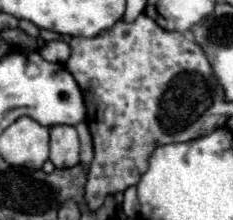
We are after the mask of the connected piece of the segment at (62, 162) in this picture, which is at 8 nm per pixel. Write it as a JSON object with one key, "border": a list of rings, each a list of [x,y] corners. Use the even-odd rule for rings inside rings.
{"border":[[[73,126],[51,128],[51,158],[55,168],[73,168],[79,164],[79,138]]]}

